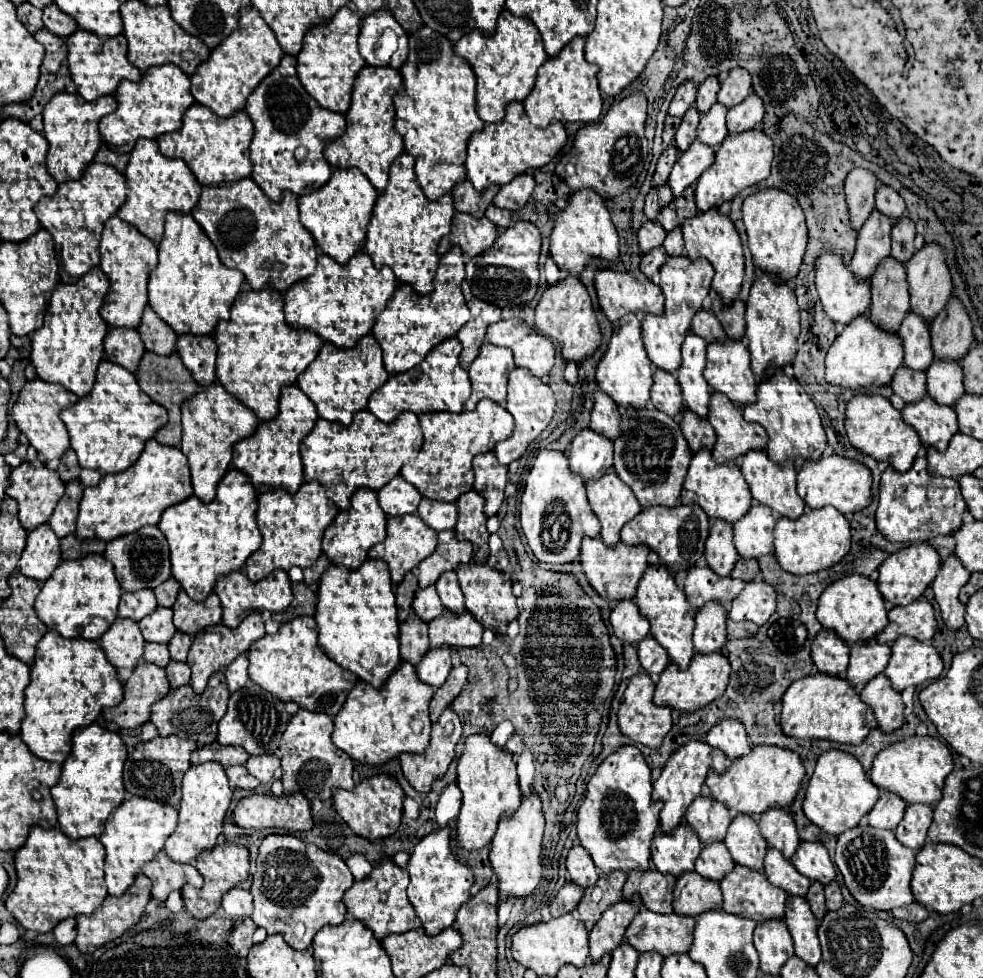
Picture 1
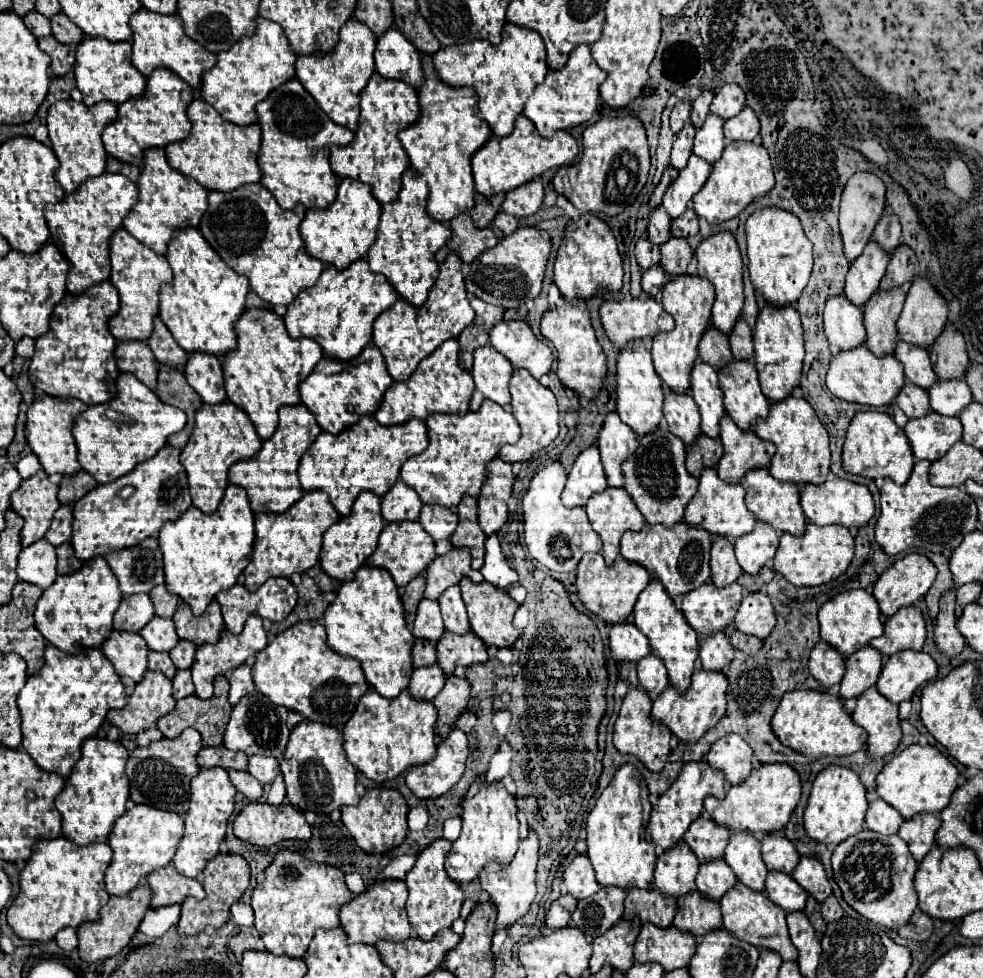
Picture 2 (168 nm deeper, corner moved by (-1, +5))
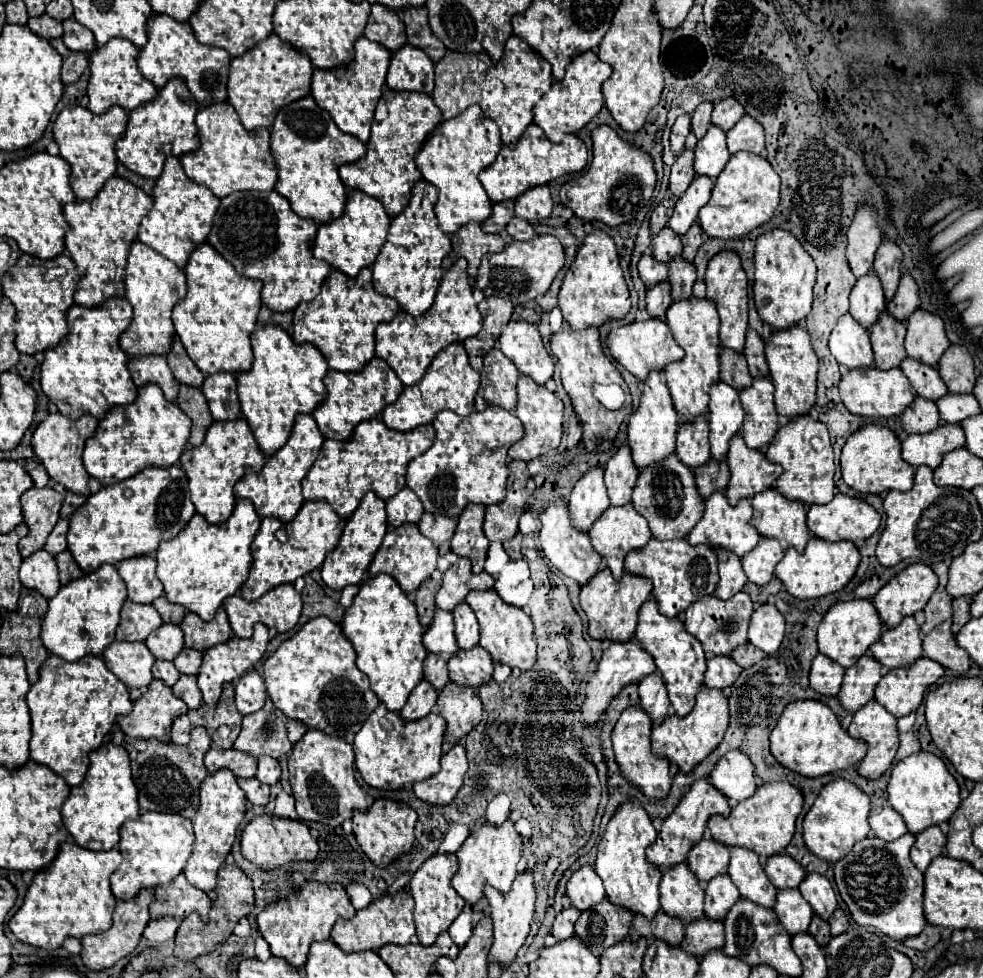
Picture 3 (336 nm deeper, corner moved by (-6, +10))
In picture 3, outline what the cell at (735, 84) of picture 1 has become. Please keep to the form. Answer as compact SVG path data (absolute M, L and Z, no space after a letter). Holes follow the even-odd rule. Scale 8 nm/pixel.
M725 98L721 102L715 104L713 108L713 116L711 116L711 122L723 130L729 130L731 126L735 126L735 122L745 114L745 110L741 108L741 102L733 98Z

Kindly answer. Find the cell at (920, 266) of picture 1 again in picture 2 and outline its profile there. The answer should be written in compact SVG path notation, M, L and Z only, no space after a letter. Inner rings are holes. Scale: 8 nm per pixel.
M916 277L916 281L912 281L906 293L906 303L896 325L898 339L928 349L944 331L946 317L946 301L934 291L928 279Z

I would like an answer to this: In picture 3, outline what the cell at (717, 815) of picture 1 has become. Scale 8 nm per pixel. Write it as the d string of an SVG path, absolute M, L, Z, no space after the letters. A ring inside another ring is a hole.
M703 838L695 848L691 848L687 864L701 882L707 882L717 874L727 872L729 848L725 848L725 844L717 844L713 838Z

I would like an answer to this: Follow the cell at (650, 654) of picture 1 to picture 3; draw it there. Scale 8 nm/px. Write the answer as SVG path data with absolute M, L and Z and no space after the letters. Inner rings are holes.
M653 672L653 676L645 676L645 680L641 680L639 698L641 698L641 708L651 716L653 726L657 726L669 714L671 704L659 672Z

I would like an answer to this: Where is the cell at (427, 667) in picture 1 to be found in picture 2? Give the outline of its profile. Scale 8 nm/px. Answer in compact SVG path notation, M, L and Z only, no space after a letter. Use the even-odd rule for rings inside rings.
M438 665L428 669L414 669L408 693L418 701L432 701L444 687L444 673Z

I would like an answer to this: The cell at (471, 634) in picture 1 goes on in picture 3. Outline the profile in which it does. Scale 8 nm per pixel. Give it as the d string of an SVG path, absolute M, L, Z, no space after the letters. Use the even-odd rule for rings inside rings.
M477 646L469 650L459 650L457 656L449 658L447 668L453 682L477 688L479 684L491 680L493 660L489 660L489 652L485 652L485 648Z

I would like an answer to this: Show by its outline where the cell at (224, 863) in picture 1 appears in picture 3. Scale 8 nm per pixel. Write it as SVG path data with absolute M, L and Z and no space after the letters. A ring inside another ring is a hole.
M223 864L217 872L217 886L215 886L215 894L217 898L213 900L211 912L209 912L209 922L203 922L201 916L197 916L197 912L189 914L175 936L175 956L189 960L189 958L197 958L201 954L211 952L217 944L221 944L223 940L227 940L233 934L235 924L247 916L253 908L253 882L251 878L237 866L237 864Z

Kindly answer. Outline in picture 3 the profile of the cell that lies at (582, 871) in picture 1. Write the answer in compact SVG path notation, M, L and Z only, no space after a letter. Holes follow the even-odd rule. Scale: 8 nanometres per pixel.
M585 864L573 872L573 876L567 882L567 896L571 904L579 910L589 910L605 898L601 878L593 872L593 866Z

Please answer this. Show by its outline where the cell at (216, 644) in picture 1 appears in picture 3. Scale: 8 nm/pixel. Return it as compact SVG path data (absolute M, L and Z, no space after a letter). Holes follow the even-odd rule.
M255 624L255 634L253 634L253 638L243 640L243 638L233 636L233 638L229 638L227 642L217 644L217 646L209 648L207 652L203 652L201 672L199 672L197 676L199 676L199 688L201 688L201 692L203 692L205 704L215 706L217 700L219 700L219 696L221 696L221 686L223 686L225 682L231 682L231 680L243 676L251 666L255 666L255 664L263 658L267 644L269 644L269 628L265 628L265 626L261 626L261 624Z

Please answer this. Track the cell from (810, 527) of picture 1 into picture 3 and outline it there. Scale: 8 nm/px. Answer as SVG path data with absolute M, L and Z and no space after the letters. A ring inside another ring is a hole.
M813 536L807 542L803 554L799 554L795 548L785 550L783 560L775 568L775 576L783 582L783 588L789 594L807 600L841 590L855 574L859 562L861 554L851 540L837 540L837 544L829 544L829 540L817 540L817 536Z

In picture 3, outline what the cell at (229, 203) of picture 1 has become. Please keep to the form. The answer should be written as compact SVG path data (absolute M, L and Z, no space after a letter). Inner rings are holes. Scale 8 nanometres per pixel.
M245 190L221 198L207 242L229 260L241 276L263 282L263 304L275 312L295 310L299 302L309 302L321 290L331 266L313 256L317 222L297 216L285 196L277 190Z

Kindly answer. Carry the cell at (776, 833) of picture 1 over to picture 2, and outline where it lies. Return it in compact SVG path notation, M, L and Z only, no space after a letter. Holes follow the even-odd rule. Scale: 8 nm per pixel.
M778 833L776 837L762 839L762 859L768 871L782 871L790 875L798 865L800 855L796 853L794 845L788 839L784 839L782 833Z

